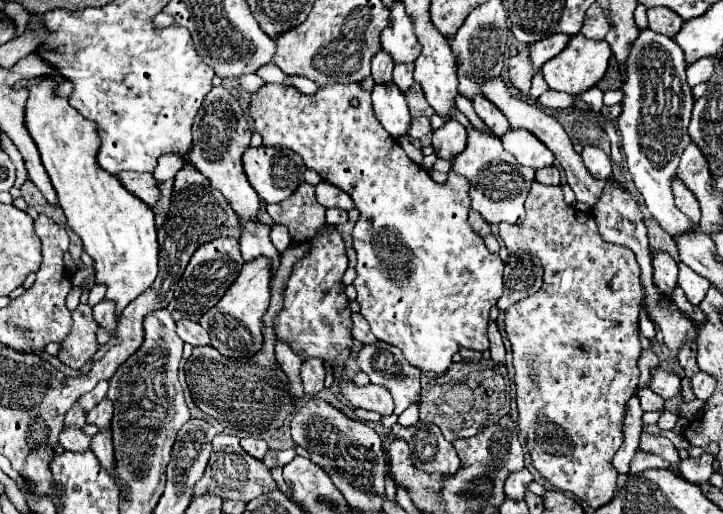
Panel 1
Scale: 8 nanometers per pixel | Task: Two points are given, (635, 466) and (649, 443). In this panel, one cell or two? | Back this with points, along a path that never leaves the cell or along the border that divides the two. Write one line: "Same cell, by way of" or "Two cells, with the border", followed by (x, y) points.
Two cells, with the border (638, 450), (644, 451), (645, 453), (658, 455), (659, 457), (662, 457), (663, 460), (669, 462), (674, 468), (678, 468)

